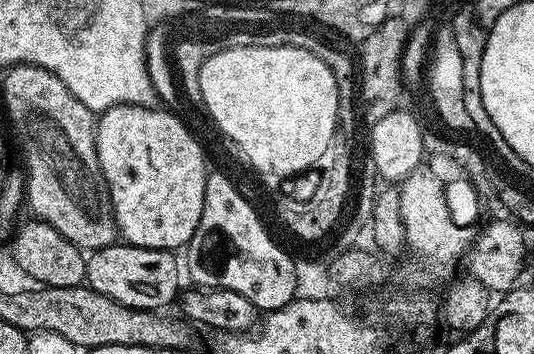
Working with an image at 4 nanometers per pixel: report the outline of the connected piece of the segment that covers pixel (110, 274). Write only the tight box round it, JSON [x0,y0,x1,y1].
[86,243,181,311]

